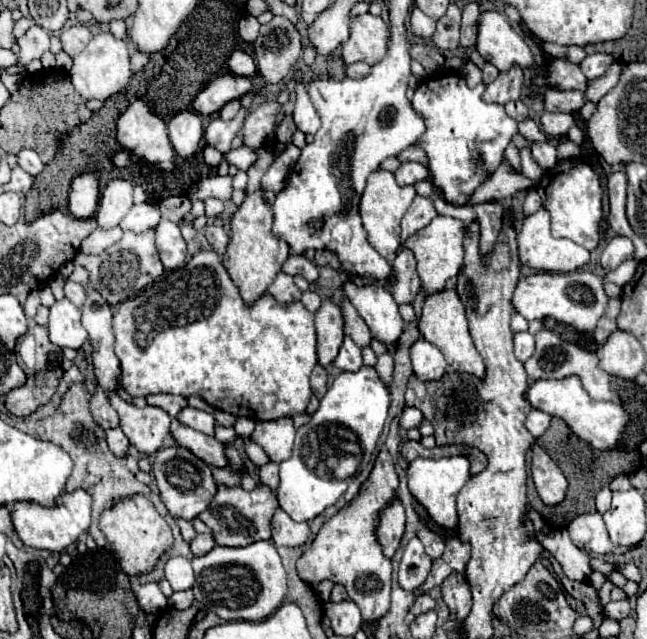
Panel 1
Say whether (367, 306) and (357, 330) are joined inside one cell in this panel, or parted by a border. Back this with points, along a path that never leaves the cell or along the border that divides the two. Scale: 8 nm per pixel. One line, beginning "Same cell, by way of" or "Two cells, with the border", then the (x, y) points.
Two cells, with the border (343, 297), (356, 307), (358, 314), (362, 316), (368, 328), (370, 328), (373, 337)

